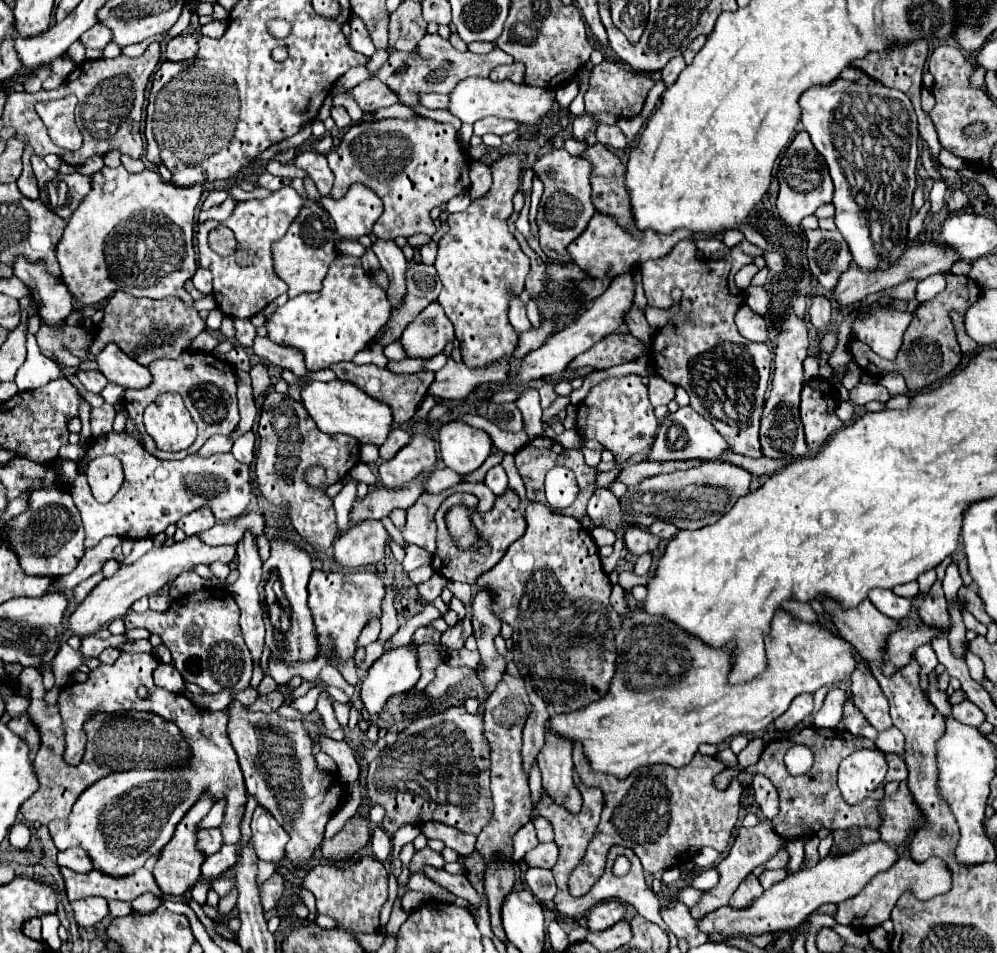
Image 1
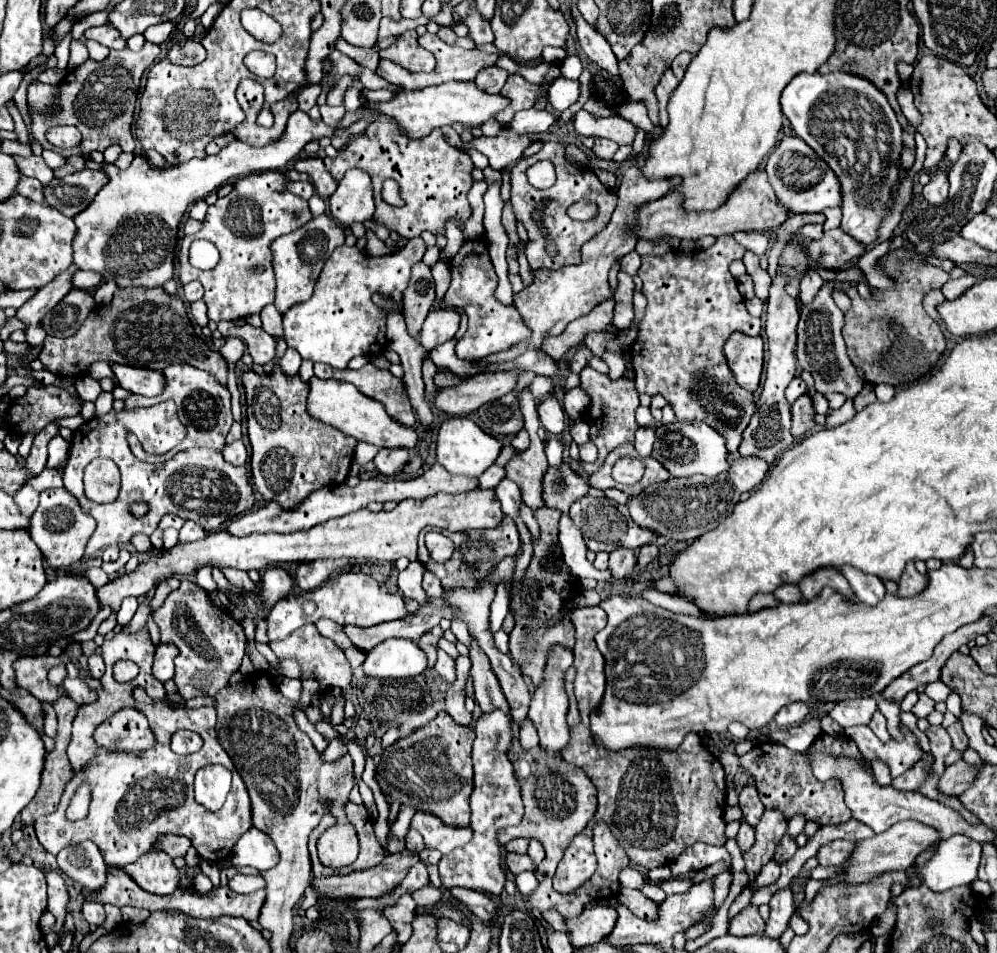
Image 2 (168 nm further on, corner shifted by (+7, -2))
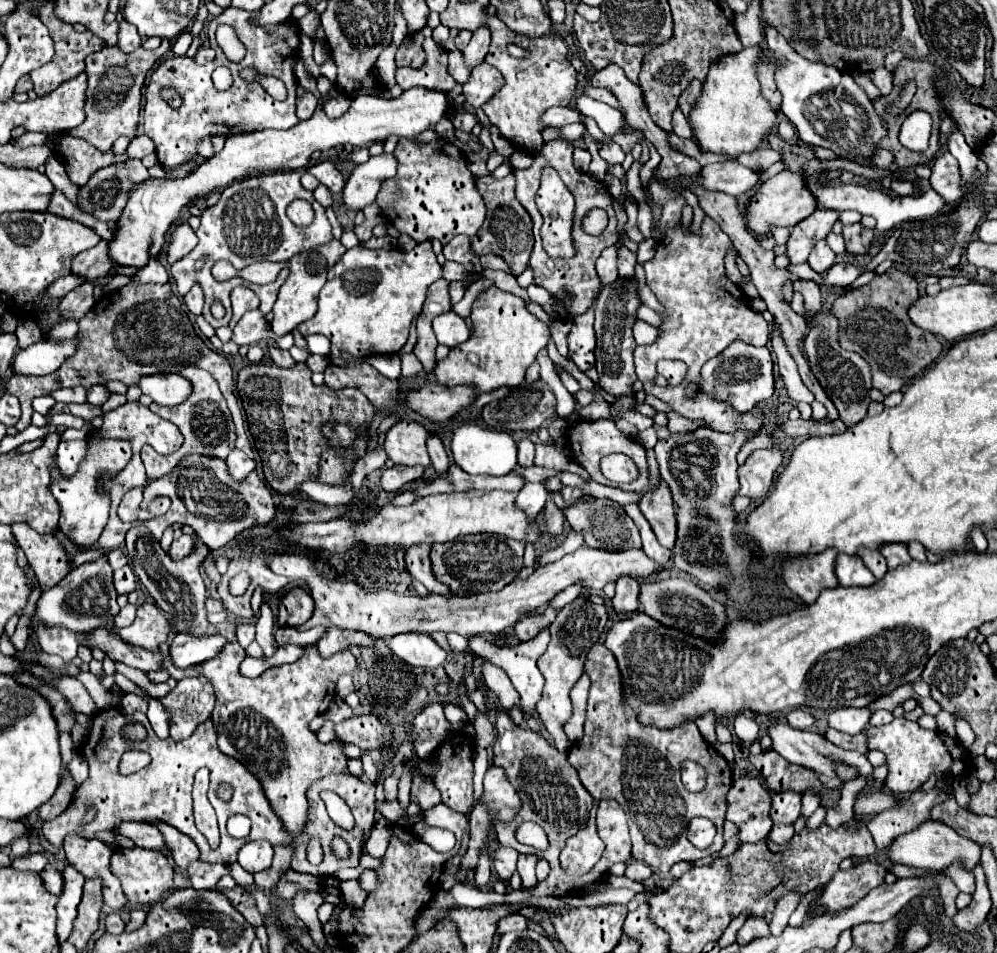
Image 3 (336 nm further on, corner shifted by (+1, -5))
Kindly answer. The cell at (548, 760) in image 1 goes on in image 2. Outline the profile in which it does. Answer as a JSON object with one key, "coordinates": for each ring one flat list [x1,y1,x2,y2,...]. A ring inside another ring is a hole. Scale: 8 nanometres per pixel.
{"coordinates":[[553,647,549,657,547,657,547,669,545,669,545,681,539,689,535,689,535,695,531,699,531,707,529,707,529,719,535,725,537,733,539,733,539,747,543,751,551,751,551,753,559,753,561,747,565,747,565,743,569,743,569,727,565,721,567,715,567,695,565,695,565,687,563,687,563,671,569,669,573,665,573,653,569,649,563,647]]}

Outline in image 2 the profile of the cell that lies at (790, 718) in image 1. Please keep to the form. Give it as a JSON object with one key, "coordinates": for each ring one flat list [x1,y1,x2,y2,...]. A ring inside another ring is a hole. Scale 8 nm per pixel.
{"coordinates":[[789,703,775,715,775,723,777,723,779,729,787,729,791,725,803,723,807,713,809,713,807,703]]}

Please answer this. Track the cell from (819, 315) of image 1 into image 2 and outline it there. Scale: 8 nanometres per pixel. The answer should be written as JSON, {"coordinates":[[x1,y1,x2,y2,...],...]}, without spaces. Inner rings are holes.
{"coordinates":[[805,275,803,281,801,281,801,295,799,295,801,305,813,303,813,299,817,297,817,291,821,289,821,285,823,285,823,279,819,275]]}

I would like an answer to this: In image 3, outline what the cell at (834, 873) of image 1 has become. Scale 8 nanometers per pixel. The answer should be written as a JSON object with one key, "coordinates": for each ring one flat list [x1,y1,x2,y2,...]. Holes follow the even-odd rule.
{"coordinates":[[927,820,923,826,919,826,911,834,899,836,889,848,889,858,895,864,927,868,933,872,945,872,953,864,961,864,965,870,973,870,981,862,981,846,965,836,959,836,951,826,939,820]]}

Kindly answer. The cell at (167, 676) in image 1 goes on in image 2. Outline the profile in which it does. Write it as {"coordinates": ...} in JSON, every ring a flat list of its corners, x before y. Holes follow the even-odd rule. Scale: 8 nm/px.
{"coordinates":[[157,645,155,649,155,663,153,663,153,677,161,683,173,679,173,659,177,655,177,647,173,645]]}

